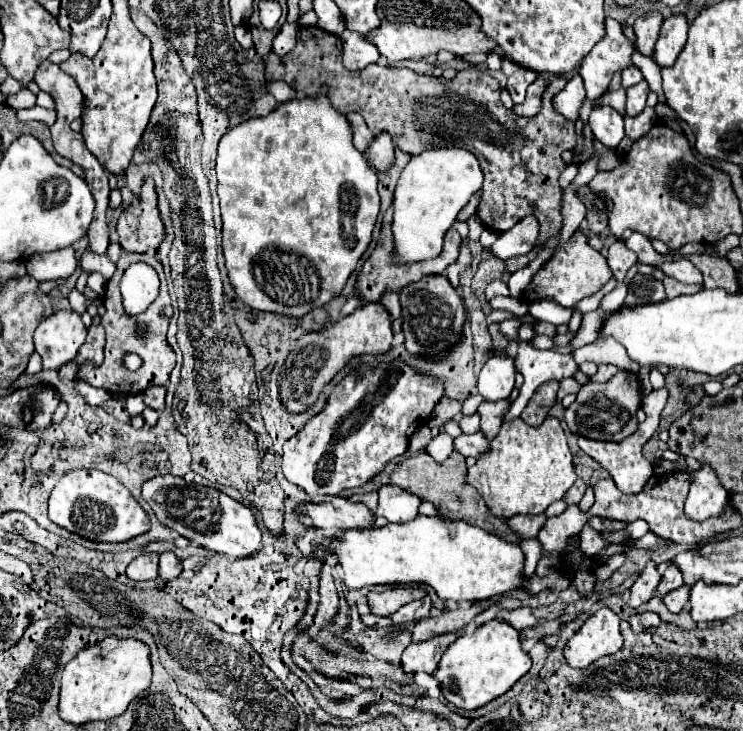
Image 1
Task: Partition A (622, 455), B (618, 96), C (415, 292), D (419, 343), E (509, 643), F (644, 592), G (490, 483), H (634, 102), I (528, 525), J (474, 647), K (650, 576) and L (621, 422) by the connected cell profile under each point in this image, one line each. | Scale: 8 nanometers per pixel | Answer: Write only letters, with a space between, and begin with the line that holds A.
A
B
C D
E J
F K
G
H
I
L

